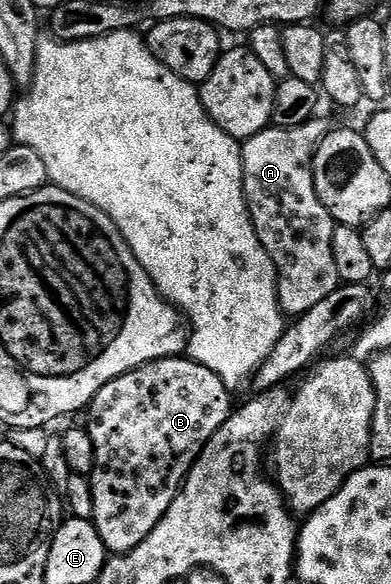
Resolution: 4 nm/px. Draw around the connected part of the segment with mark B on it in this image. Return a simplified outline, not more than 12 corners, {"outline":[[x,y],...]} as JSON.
{"outline":[[188,356],[87,407],[91,521],[110,555],[151,536],[229,419]]}

